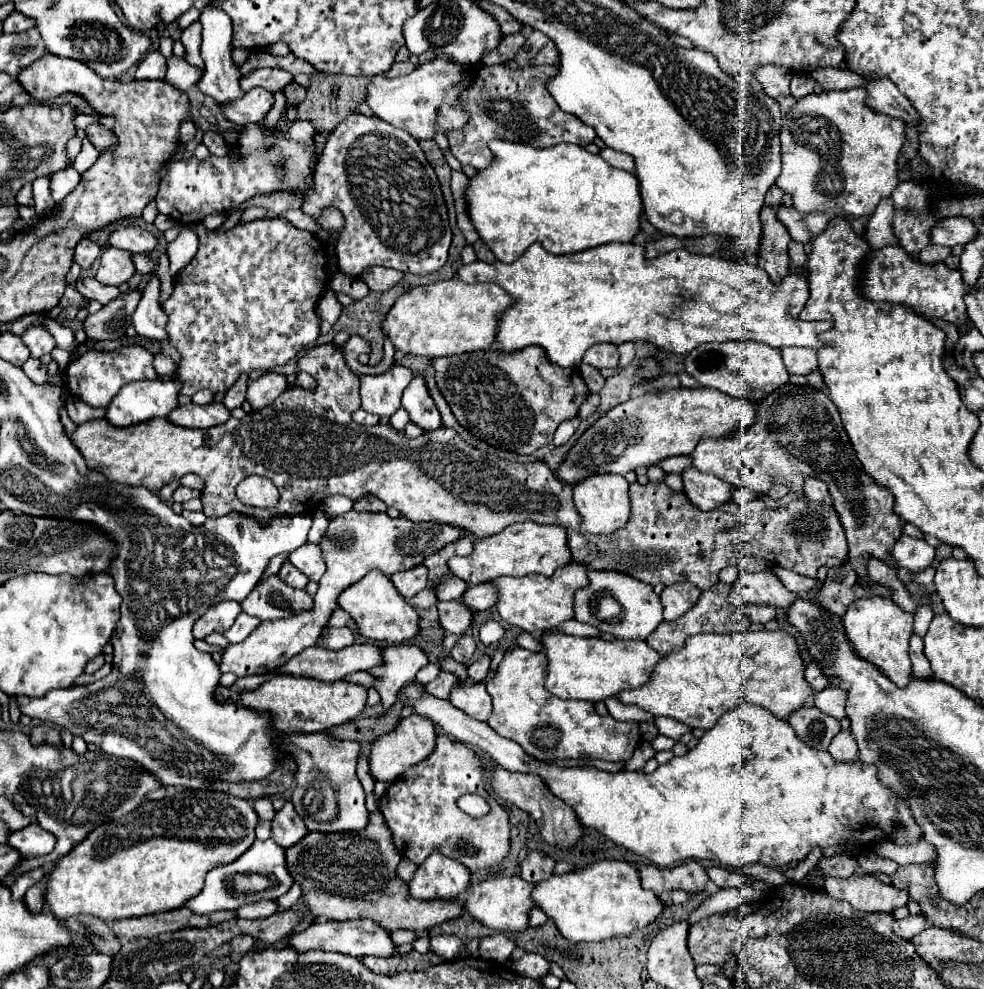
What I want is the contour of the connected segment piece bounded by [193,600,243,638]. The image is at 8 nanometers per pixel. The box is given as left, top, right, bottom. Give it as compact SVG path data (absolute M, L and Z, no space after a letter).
M223 600L215 606L211 606L193 626L193 634L195 638L205 638L213 632L227 632L229 626L233 626L235 618L241 614L241 604L233 602L233 600Z

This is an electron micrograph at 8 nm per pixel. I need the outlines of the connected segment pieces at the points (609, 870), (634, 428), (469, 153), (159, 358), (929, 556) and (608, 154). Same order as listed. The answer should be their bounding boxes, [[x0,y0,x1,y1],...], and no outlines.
[[533,860,665,942],[557,388,755,484],[445,66,593,170],[153,354,176,377],[891,536,935,572],[601,148,635,172]]

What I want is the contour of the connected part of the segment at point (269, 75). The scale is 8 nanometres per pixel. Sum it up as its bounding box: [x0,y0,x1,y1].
[241,68,293,92]

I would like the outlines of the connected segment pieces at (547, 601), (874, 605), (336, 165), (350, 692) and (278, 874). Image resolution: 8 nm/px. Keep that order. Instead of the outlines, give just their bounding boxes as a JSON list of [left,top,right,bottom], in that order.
[[491,564,589,634],[843,598,913,688],[301,116,451,278],[239,676,367,734],[185,840,293,914]]

